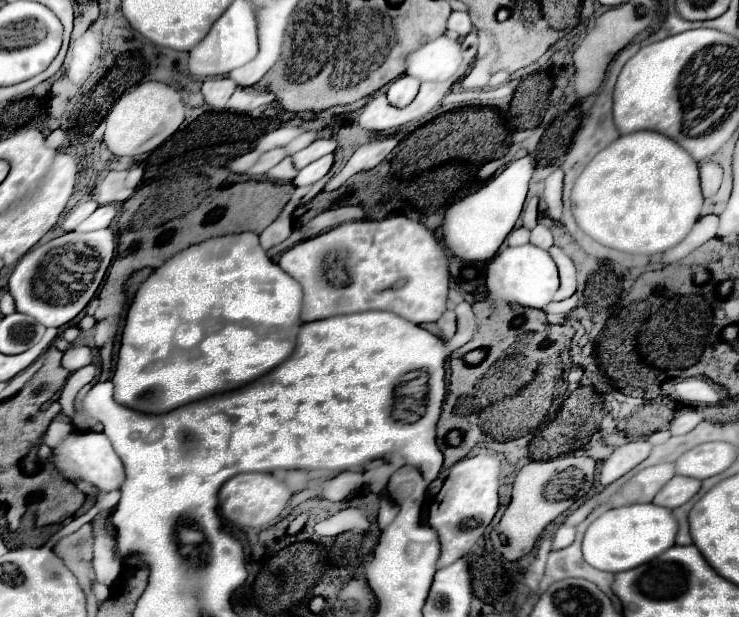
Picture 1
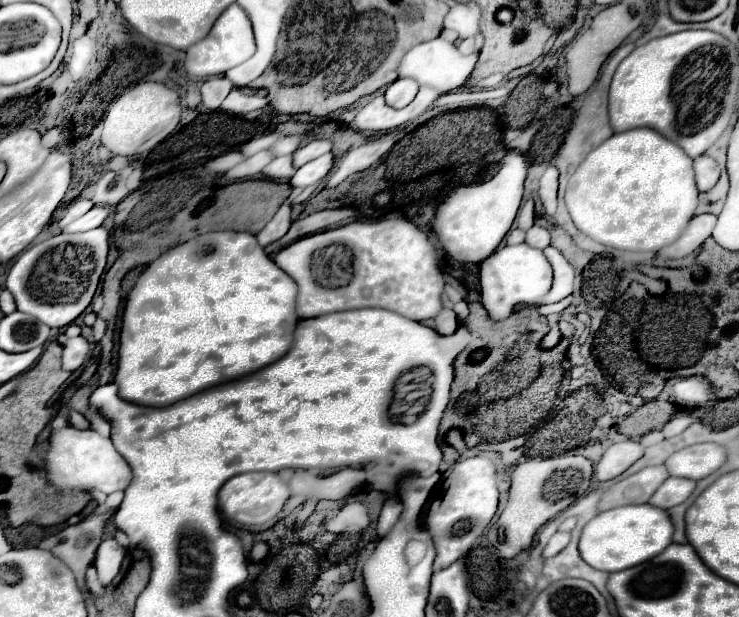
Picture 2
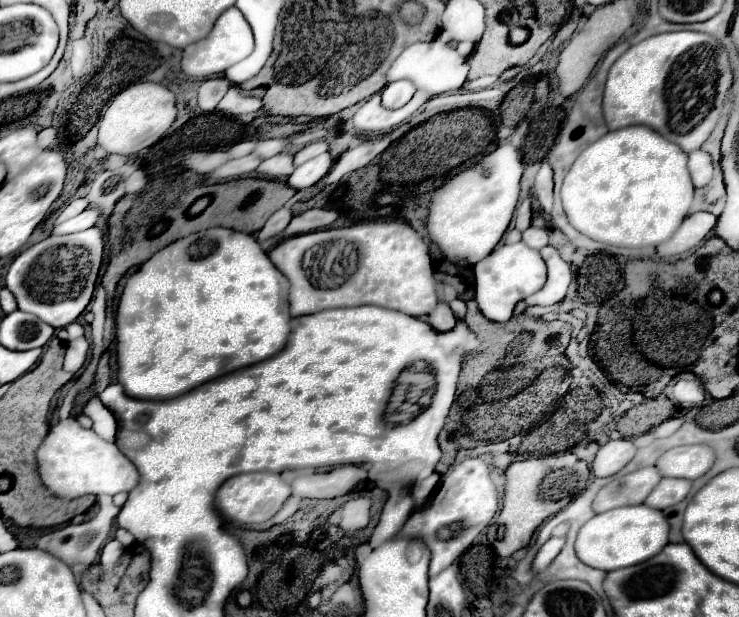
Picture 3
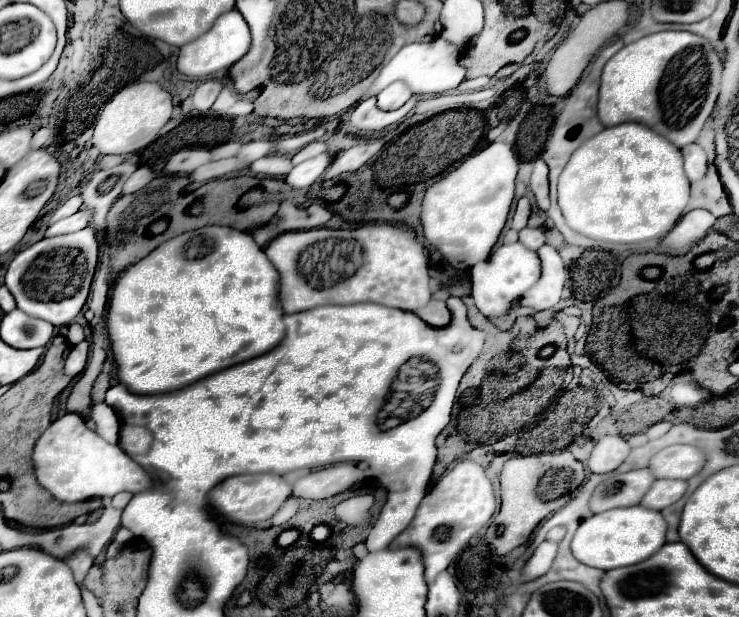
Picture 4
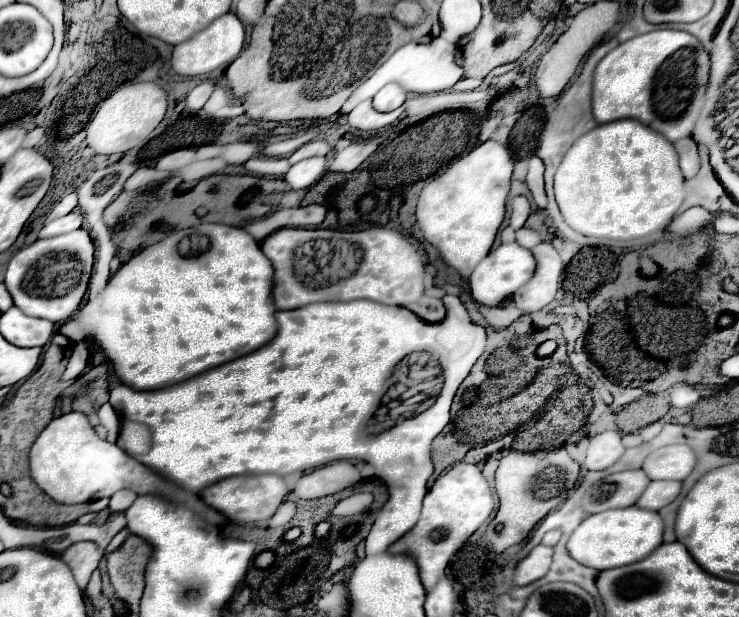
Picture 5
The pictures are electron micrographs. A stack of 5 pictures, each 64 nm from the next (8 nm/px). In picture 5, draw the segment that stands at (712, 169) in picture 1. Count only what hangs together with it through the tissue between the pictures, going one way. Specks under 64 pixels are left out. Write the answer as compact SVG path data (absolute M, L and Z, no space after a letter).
M684 138L684 140L676 140L674 142L676 152L680 156L680 168L684 178L692 178L696 176L698 168L700 168L700 160L698 160L698 146L692 138Z

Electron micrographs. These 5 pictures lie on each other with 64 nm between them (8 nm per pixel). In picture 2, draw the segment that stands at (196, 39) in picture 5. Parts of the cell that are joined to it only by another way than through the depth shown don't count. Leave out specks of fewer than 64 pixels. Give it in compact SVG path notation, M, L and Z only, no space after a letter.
M232 4L228 10L222 12L222 16L214 22L210 34L196 42L194 46L190 46L186 50L188 58L184 60L184 68L188 72L188 76L196 78L196 76L216 76L216 74L224 74L226 70L242 64L244 60L248 60L252 54L256 52L256 44L254 44L254 34L252 34L252 24L246 16L246 12L238 6Z

